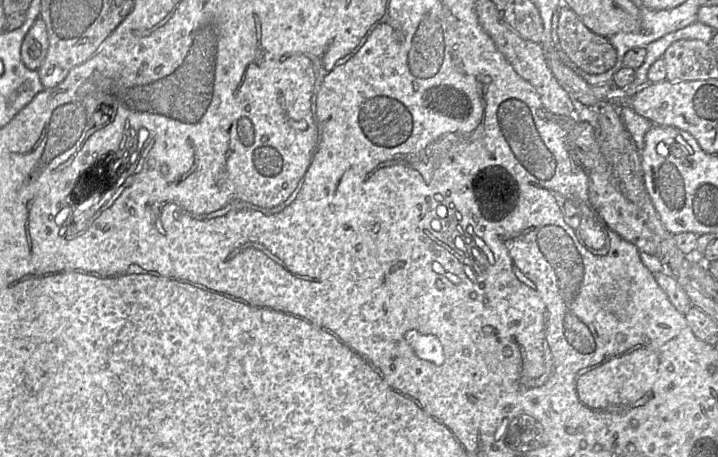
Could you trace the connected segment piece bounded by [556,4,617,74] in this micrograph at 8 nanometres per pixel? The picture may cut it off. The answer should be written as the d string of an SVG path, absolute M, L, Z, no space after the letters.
M564 4L558 10L556 33L559 49L582 71L601 74L615 65L617 52L608 38L592 32Z

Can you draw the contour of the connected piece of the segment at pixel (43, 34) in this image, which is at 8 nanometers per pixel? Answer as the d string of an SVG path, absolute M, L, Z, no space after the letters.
M38 17L21 45L21 59L25 66L30 70L38 70L46 57L48 47L46 24Z

